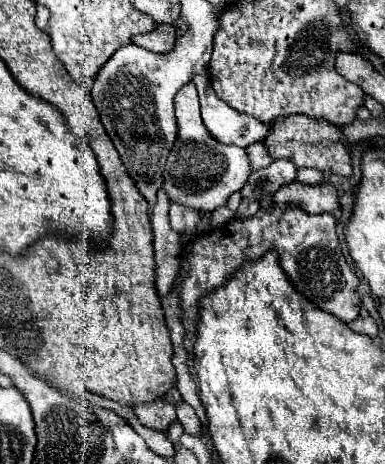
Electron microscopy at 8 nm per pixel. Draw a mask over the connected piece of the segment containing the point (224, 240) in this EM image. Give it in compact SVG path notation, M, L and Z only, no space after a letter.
M272 204L272 208L268 210L260 208L250 220L234 220L228 226L214 230L212 234L200 234L196 240L186 244L186 250L182 252L180 274L174 282L174 290L180 296L182 324L186 328L184 346L188 350L186 364L190 370L194 366L194 342L198 334L198 300L208 292L224 286L246 260L258 260L270 250L278 252L280 266L286 272L290 284L306 300L342 322L352 322L354 318L358 318L362 300L356 288L360 282L348 268L340 250L334 216L310 216L302 210L278 210L278 206Z

